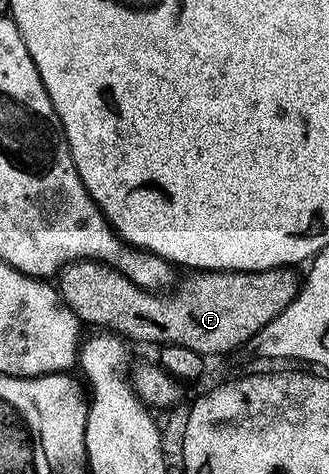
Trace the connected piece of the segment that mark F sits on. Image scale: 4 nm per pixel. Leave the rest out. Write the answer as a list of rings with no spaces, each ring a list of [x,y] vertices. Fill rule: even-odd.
[[[78,260],[58,273],[56,287],[62,301],[83,325],[95,324],[95,329],[109,330],[130,342],[151,340],[157,346],[188,346],[188,350],[210,358],[226,356],[241,344],[249,345],[262,327],[288,307],[300,291],[300,276],[294,272],[290,266],[263,272],[198,270],[187,275],[190,277],[176,290],[159,294],[132,283],[111,264]]]

